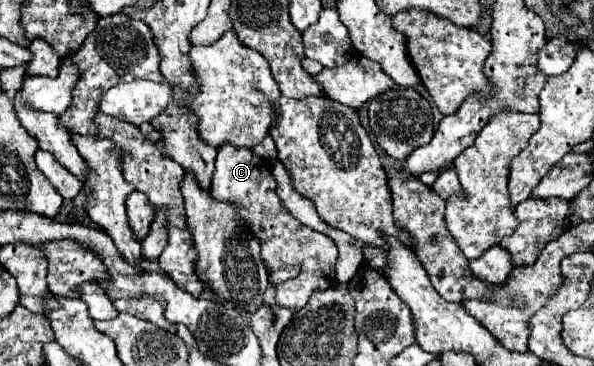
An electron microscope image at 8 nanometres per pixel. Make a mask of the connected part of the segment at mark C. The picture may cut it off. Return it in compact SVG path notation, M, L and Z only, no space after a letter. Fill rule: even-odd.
M232 144L220 146L210 190L216 200L232 202L240 208L242 218L246 220L254 236L260 238L262 260L268 270L278 270L280 266L292 266L292 264L302 266L300 276L282 282L278 286L276 300L280 306L286 306L290 310L300 310L302 306L306 306L310 294L316 288L324 290L336 284L334 276L334 264L338 258L336 244L326 234L320 234L304 226L282 208L280 198L276 196L276 180L270 172L268 160L256 156L250 148L236 148Z

